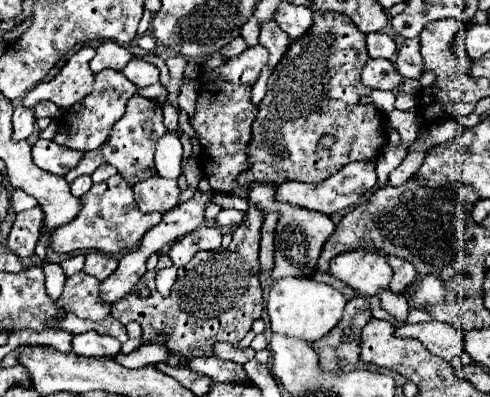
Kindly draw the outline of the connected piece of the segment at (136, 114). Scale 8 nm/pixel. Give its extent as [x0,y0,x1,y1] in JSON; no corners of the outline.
[63,96,167,184]

